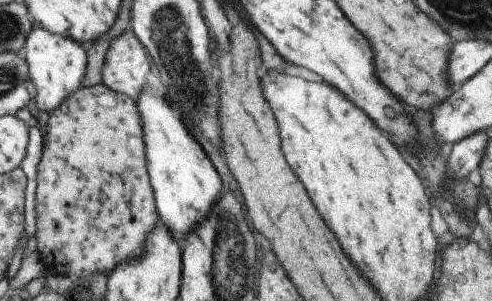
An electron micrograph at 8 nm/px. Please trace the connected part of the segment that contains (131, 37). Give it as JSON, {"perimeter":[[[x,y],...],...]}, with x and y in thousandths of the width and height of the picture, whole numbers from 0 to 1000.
{"perimeter":[[[268,103],[242,116],[217,166],[205,226],[207,276],[276,336],[299,282],[297,246],[305,239],[293,156]]]}

